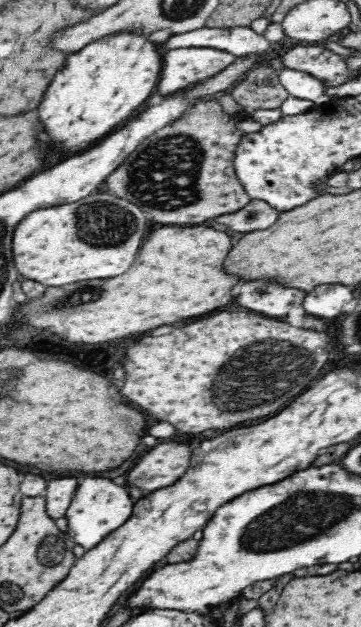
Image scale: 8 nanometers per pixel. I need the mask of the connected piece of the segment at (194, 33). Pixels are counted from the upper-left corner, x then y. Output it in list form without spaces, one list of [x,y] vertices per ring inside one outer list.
[[[207,26],[171,35],[161,44],[163,52],[173,48],[215,47],[217,50],[234,54],[236,57],[245,54],[264,54],[269,50],[270,41],[262,34],[255,33],[250,26],[233,26],[231,28],[209,28]]]

